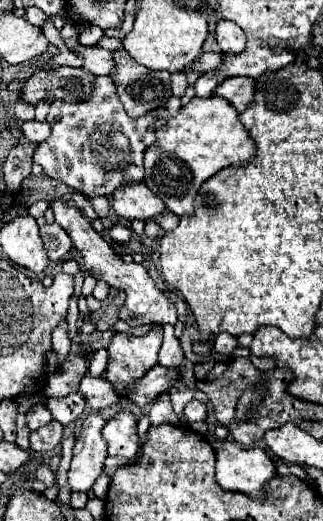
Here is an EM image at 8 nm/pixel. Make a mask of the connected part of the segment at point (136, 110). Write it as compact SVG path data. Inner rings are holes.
M115 50L113 60L117 66L109 76L113 78L121 104L129 116L139 118L171 98L169 72L145 68L133 62L125 50Z

